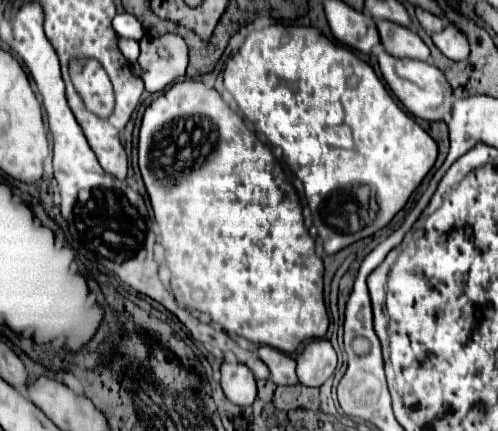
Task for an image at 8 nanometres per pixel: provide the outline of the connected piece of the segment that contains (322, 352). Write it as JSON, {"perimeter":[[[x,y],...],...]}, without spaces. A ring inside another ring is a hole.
{"perimeter":[[[326,339],[308,341],[296,363],[300,383],[308,387],[320,387],[336,369],[336,351]]]}

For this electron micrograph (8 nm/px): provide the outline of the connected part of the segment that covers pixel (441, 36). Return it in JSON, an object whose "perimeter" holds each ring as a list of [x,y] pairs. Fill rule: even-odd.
{"perimeter":[[[446,25],[442,33],[432,33],[434,45],[452,61],[468,59],[468,39],[454,25]]]}

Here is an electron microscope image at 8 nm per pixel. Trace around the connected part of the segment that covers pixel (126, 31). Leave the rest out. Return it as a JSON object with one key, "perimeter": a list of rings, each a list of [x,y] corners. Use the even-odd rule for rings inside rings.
{"perimeter":[[[120,13],[120,15],[116,15],[112,23],[114,23],[116,33],[118,33],[120,37],[124,37],[124,39],[140,41],[142,35],[144,35],[140,21],[138,21],[134,15],[130,15],[130,13]]]}

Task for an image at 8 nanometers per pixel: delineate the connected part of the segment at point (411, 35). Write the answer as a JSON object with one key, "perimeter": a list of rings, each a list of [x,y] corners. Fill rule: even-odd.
{"perimeter":[[[380,21],[378,33],[388,55],[400,59],[418,59],[418,61],[430,59],[430,49],[426,47],[426,43],[408,27],[390,21]]]}

